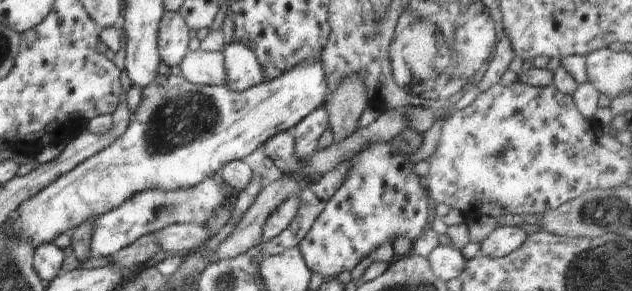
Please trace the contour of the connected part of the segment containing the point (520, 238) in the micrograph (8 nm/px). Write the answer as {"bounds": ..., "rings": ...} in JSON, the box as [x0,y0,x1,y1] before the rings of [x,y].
{"bounds":[479,226,527,258],"rings":[[[518,226],[495,227],[481,242],[479,254],[487,258],[501,258],[517,250],[527,236]]]}

